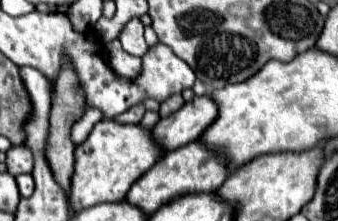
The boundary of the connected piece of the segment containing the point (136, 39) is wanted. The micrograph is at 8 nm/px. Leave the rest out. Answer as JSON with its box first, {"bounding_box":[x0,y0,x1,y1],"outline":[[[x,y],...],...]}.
{"bounding_box":[120,21,148,57],"outline":[[[130,21],[122,33],[120,33],[120,43],[122,43],[122,49],[130,55],[136,55],[136,57],[144,57],[144,51],[148,51],[148,45],[144,41],[144,27],[140,21]]]}

